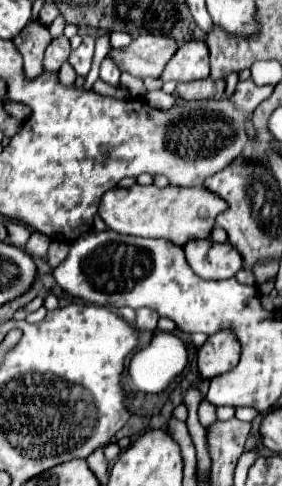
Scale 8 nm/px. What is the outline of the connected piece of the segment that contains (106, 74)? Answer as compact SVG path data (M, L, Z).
M105 57L103 59L103 63L101 63L101 73L99 73L99 77L105 81L105 83L111 83L111 85L115 85L115 83L119 83L119 69L117 69L117 65L109 59L109 57Z

